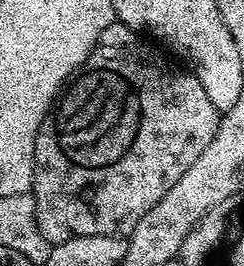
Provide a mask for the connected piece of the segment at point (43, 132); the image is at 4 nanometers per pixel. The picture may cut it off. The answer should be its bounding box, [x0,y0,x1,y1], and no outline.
[34,21,220,244]

